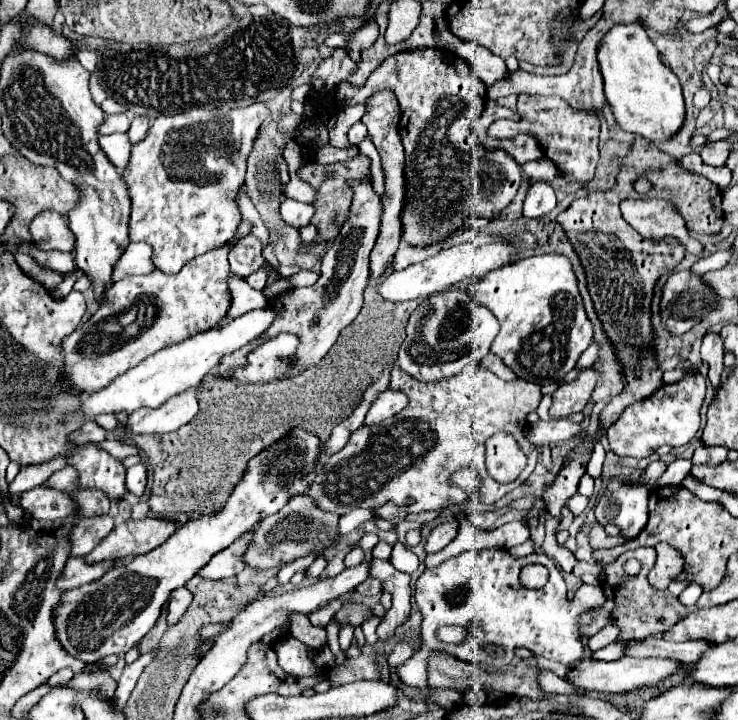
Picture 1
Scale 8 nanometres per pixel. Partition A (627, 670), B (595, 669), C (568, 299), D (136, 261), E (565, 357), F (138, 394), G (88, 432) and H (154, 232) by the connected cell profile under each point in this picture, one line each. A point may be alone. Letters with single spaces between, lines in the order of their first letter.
A B
C E
D
F
G
H

